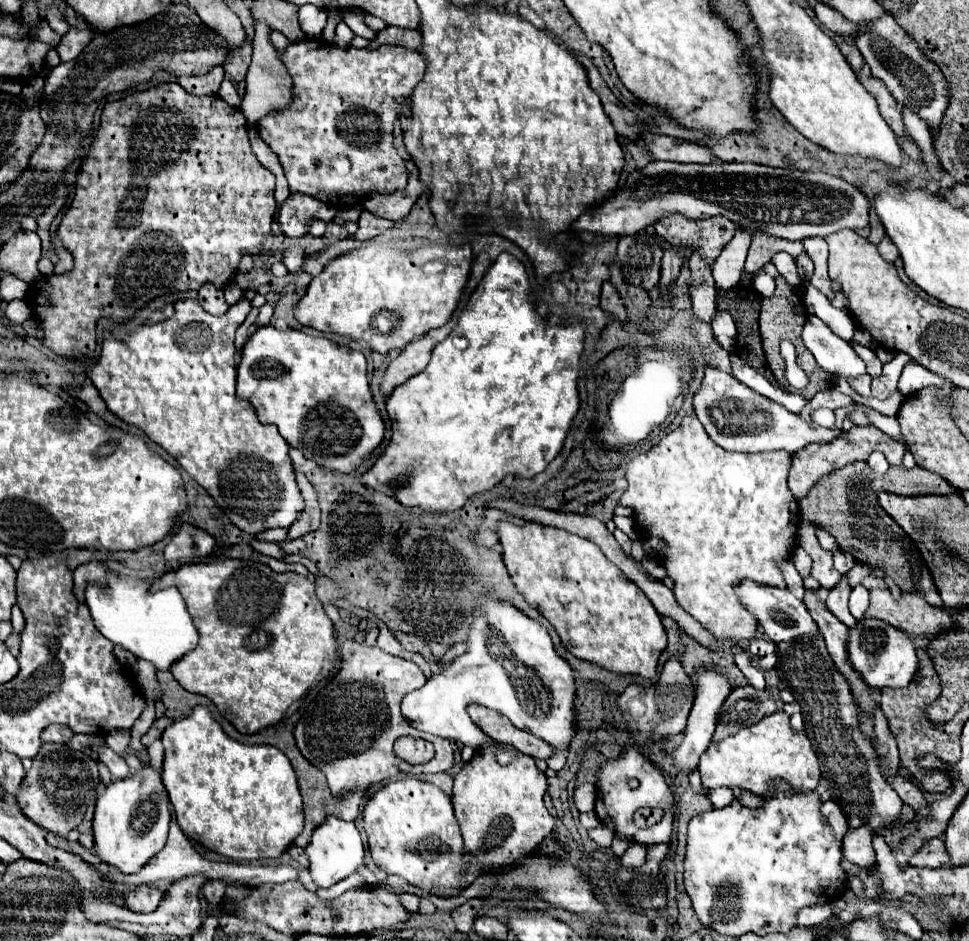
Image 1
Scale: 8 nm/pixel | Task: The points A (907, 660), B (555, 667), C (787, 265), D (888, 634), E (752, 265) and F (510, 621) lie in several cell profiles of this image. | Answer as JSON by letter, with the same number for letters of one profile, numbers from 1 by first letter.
{"A":1,"B":2,"C":3,"D":1,"E":4,"F":2}

